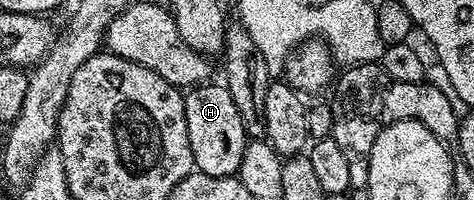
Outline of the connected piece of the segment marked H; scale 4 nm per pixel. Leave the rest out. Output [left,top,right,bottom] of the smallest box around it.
[184,85,249,178]

